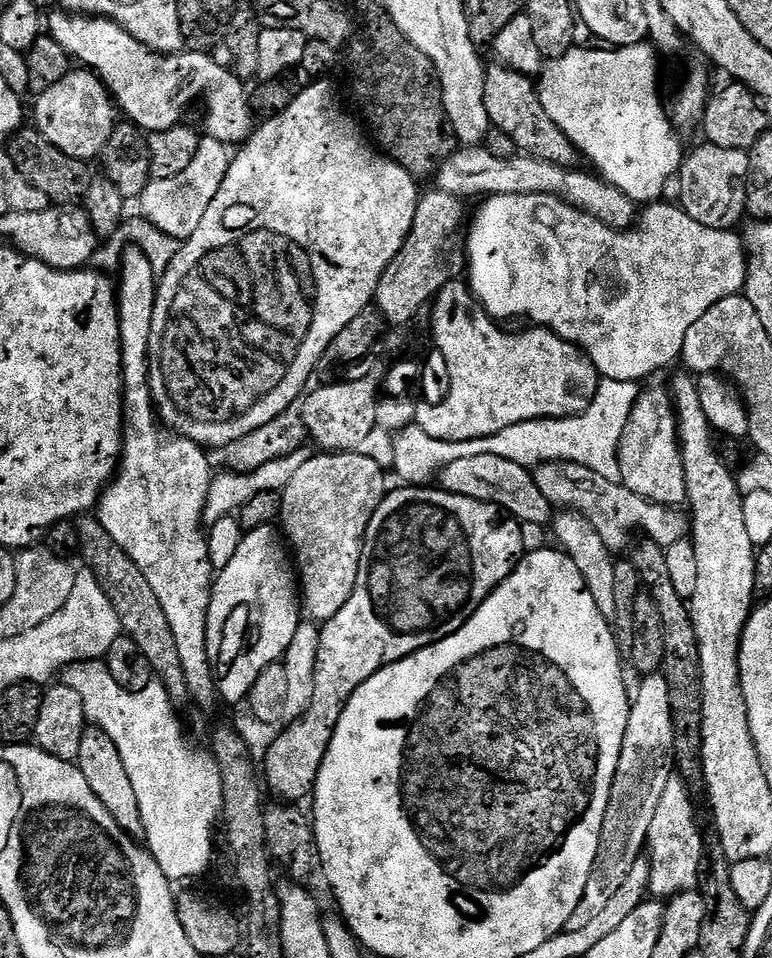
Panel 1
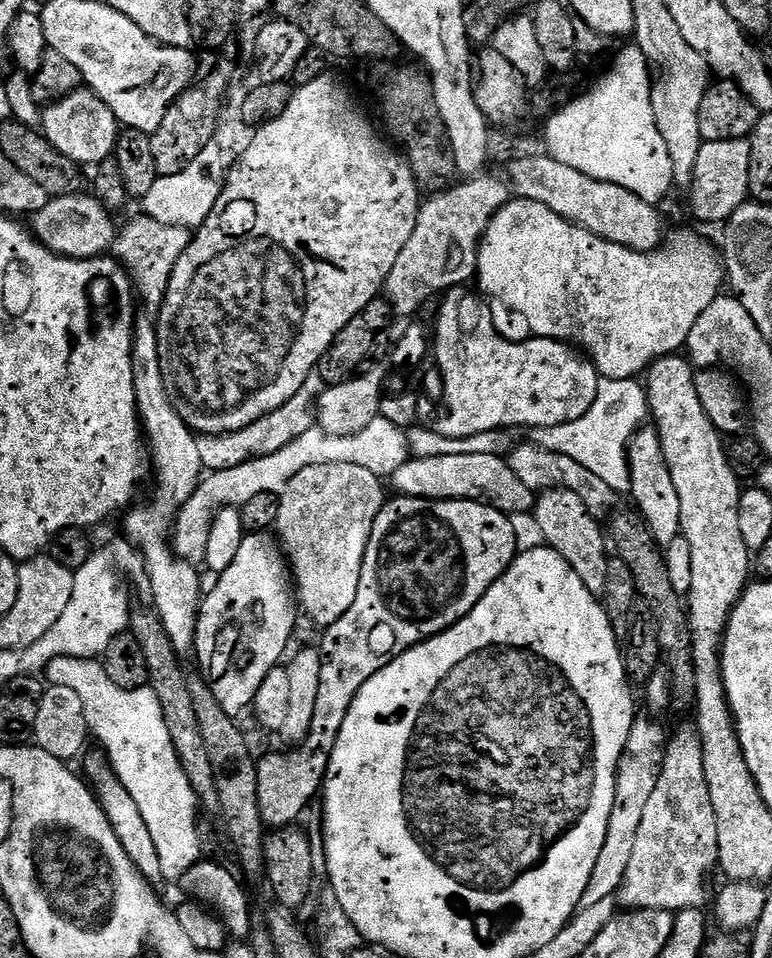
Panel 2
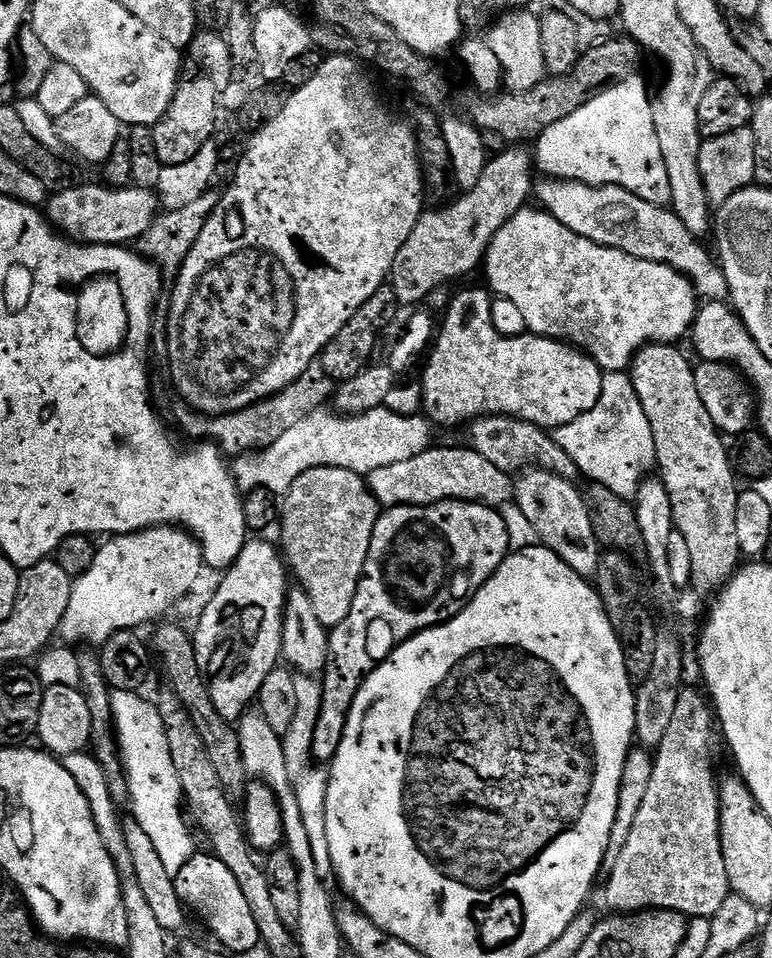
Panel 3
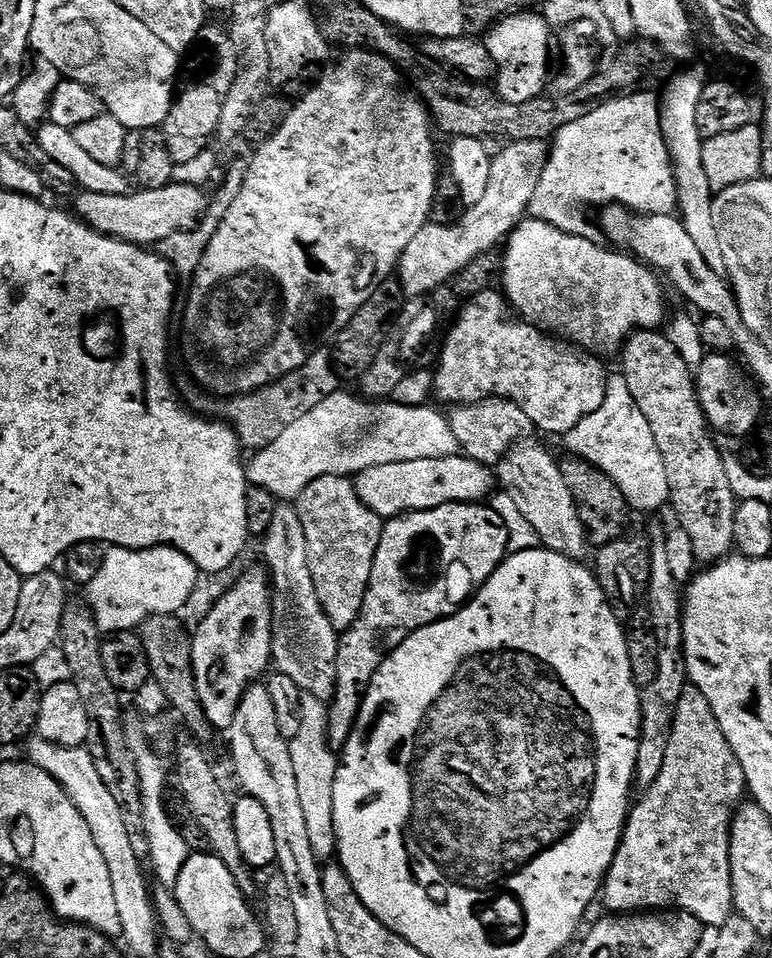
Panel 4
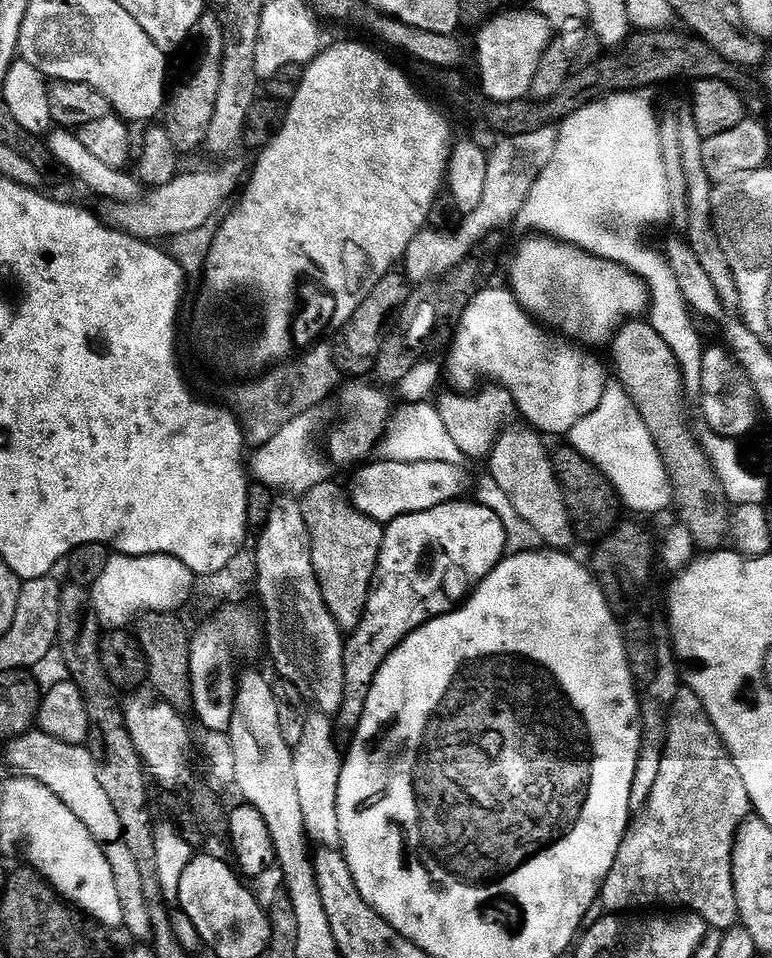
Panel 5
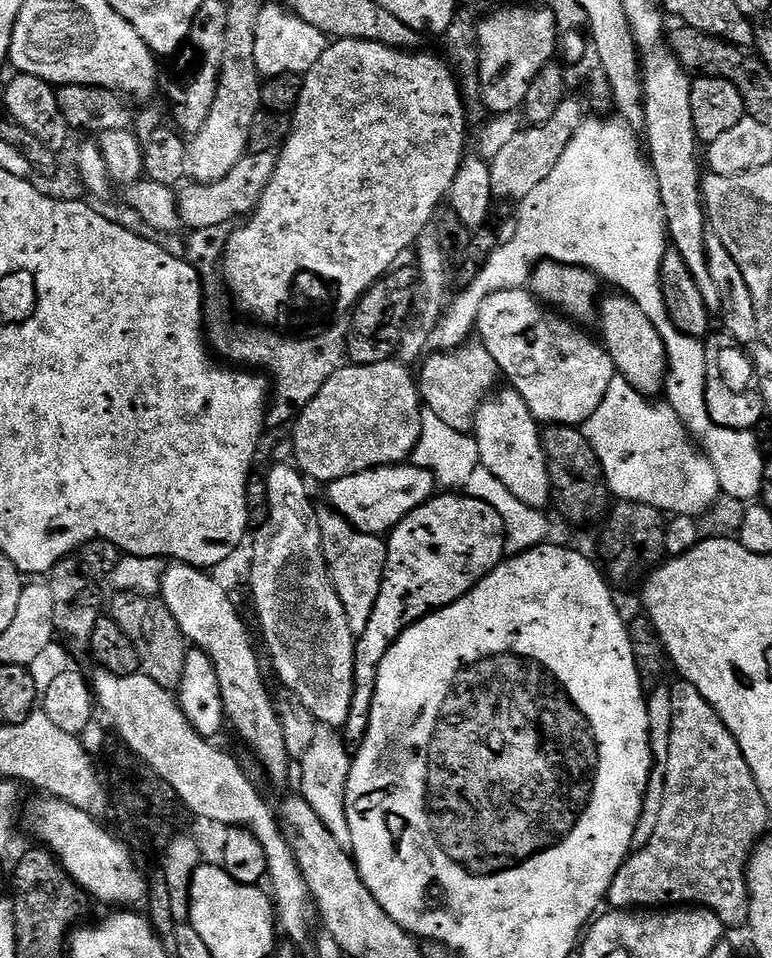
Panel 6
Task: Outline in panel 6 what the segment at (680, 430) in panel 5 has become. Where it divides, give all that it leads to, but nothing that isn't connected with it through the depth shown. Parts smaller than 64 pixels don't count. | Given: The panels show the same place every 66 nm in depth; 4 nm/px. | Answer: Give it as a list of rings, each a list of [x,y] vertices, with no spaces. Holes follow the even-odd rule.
[[[605,295],[598,304],[601,336],[599,339],[610,354],[618,375],[626,378],[626,382],[630,382],[630,386],[634,386],[634,390],[638,390],[643,396],[655,397],[655,392],[659,393],[664,387],[664,378],[668,370],[664,340],[654,330],[654,322],[650,322],[650,318],[642,314],[642,306],[635,304],[629,296],[612,295],[616,296]]]

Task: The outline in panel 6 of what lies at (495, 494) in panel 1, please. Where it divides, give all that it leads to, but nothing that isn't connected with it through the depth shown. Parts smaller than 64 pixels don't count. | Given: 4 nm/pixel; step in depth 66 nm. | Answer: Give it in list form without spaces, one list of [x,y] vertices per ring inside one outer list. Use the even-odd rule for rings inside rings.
[[[415,463],[389,464],[386,468],[371,468],[346,478],[338,478],[327,485],[328,500],[332,511],[346,518],[359,532],[383,537],[405,516],[415,512],[419,504],[432,499],[438,481],[431,472],[417,468]]]

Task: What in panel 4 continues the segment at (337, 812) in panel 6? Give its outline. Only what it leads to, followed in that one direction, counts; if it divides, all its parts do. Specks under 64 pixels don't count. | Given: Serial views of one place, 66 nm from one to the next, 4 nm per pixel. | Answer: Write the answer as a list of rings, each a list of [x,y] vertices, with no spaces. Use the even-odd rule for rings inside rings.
[[[304,694],[302,698],[302,723],[298,730],[298,734],[294,734],[294,738],[290,742],[290,759],[294,761],[294,779],[298,782],[298,798],[302,801],[302,811],[306,817],[306,830],[310,834],[310,846],[314,846],[314,854],[324,862],[331,861],[337,855],[336,850],[336,831],[334,830],[334,782],[336,781],[336,770],[338,767],[337,753],[328,744],[328,710],[329,705],[323,700],[319,700],[314,696]]]

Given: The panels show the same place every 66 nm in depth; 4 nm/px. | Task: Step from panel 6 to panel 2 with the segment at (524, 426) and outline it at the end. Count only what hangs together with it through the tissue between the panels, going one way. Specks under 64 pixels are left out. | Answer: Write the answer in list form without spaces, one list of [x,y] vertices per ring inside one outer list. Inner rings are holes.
[[[565,488],[547,489],[535,497],[534,515],[538,520],[539,528],[545,534],[545,545],[555,550],[558,554],[562,554],[562,558],[566,558],[566,562],[570,562],[574,574],[578,574],[578,578],[582,578],[586,590],[590,590],[598,598],[603,597],[608,591],[610,579],[610,573],[608,573],[608,552],[610,556],[610,548],[606,543],[606,532],[602,527],[601,521],[592,516],[590,510],[586,510],[582,498],[578,498],[578,494],[574,494]]]

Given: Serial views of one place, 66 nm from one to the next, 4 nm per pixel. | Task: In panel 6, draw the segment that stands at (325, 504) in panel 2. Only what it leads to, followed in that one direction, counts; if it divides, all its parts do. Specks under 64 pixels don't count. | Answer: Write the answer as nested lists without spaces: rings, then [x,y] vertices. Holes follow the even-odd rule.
[[[321,507],[316,517],[332,585],[342,602],[342,610],[346,610],[346,622],[350,622],[352,635],[360,636],[362,630],[366,630],[366,622],[370,622],[370,614],[374,614],[374,606],[378,602],[384,581],[384,567],[388,561],[387,543],[379,536],[359,532],[349,520],[332,511],[331,507]]]

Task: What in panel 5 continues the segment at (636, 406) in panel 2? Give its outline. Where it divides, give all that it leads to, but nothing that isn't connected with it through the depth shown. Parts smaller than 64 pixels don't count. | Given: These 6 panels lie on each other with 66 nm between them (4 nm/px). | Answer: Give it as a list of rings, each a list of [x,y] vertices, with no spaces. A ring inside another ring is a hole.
[[[609,383],[602,394],[602,402],[598,402],[598,410],[592,412],[592,436],[594,440],[582,440],[582,422],[574,426],[570,433],[571,447],[578,451],[614,486],[616,495],[620,497],[620,503],[625,509],[633,508],[636,512],[664,512],[674,504],[672,479],[668,476],[668,470],[664,465],[664,457],[642,414],[634,406],[632,399],[621,388],[619,383]]]

